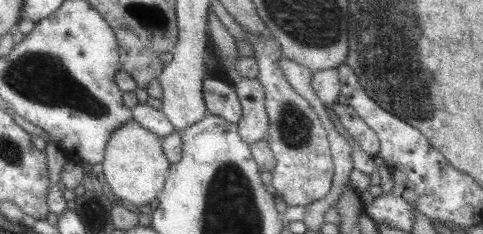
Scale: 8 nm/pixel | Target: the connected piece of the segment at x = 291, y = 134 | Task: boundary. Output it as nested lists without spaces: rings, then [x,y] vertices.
[[[241,28],[243,31],[245,31],[244,38],[246,38],[246,42],[248,45],[250,45],[254,52],[254,58],[256,60],[256,64],[258,65],[258,74],[256,76],[257,81],[259,84],[261,84],[263,92],[265,92],[265,110],[267,115],[267,131],[266,131],[266,138],[265,140],[268,142],[268,145],[270,146],[271,152],[273,153],[274,159],[275,159],[275,166],[273,166],[272,175],[271,175],[271,182],[270,184],[275,189],[277,195],[277,199],[280,203],[286,204],[287,206],[303,206],[308,205],[311,201],[317,201],[319,199],[322,199],[327,195],[329,192],[329,189],[332,185],[332,176],[334,173],[334,166],[332,165],[331,160],[331,150],[329,148],[329,140],[327,138],[327,132],[325,132],[325,128],[320,120],[319,114],[313,110],[313,107],[311,104],[309,104],[308,100],[305,100],[301,95],[297,94],[291,86],[289,86],[289,82],[285,80],[285,76],[283,76],[283,72],[281,72],[281,68],[279,68],[279,59],[283,59],[282,53],[279,53],[275,50],[274,46],[274,39],[272,37],[270,38],[262,38],[260,35],[251,35],[250,32],[247,32],[245,28]]]

